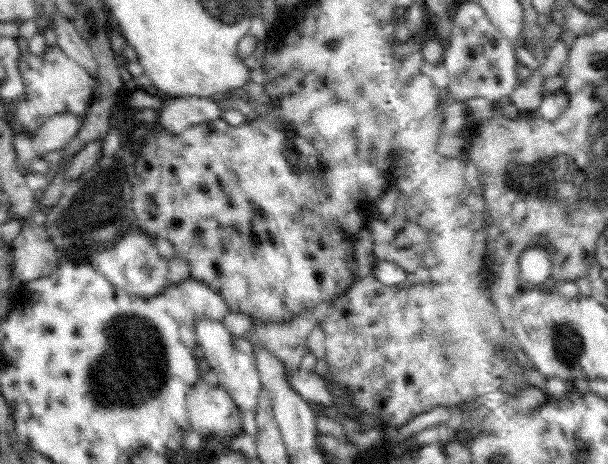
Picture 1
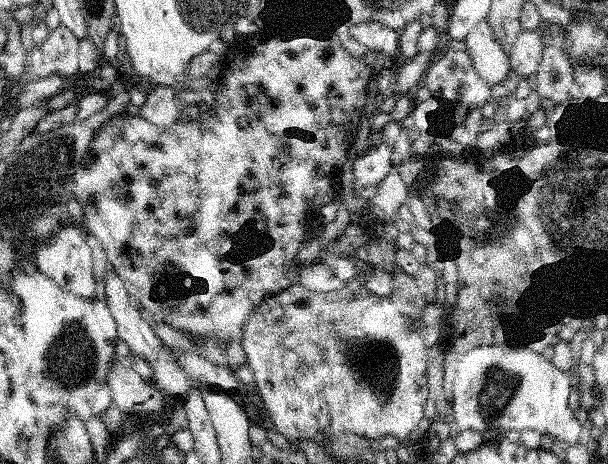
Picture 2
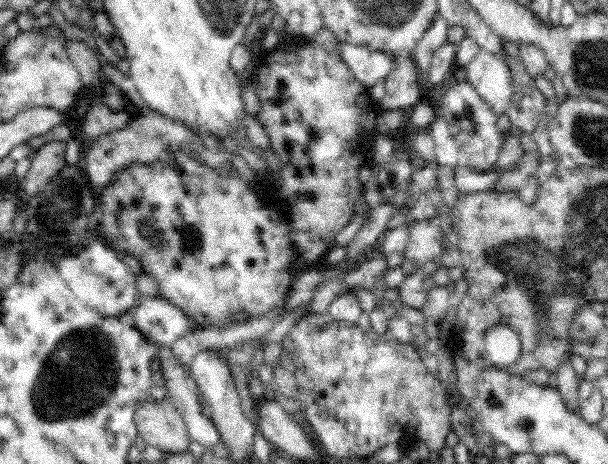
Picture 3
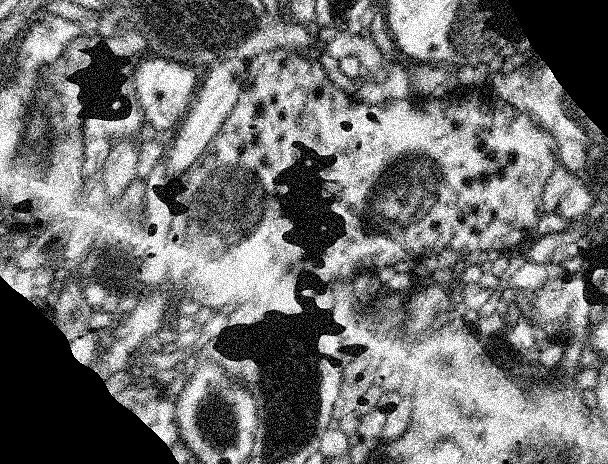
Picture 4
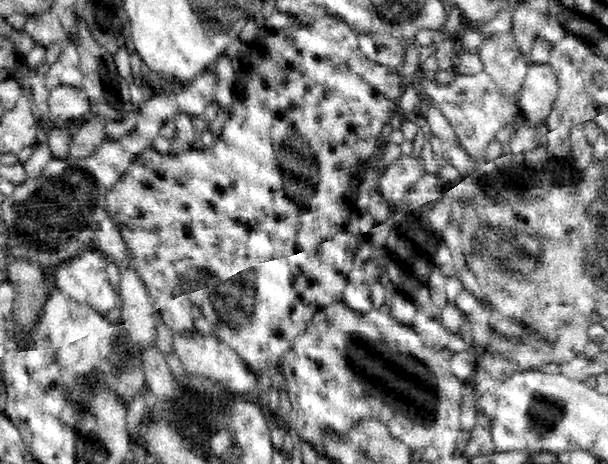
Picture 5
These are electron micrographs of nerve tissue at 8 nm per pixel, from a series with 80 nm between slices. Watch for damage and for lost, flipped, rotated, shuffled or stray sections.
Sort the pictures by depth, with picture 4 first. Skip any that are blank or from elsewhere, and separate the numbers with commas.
4, 5, 2, 1, 3

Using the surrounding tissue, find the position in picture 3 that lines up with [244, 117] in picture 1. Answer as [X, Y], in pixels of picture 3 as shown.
[222, 147]

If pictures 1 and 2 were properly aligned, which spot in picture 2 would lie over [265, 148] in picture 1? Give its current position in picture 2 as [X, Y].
[229, 166]

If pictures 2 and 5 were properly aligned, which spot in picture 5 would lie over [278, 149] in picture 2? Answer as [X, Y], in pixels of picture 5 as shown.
[294, 171]

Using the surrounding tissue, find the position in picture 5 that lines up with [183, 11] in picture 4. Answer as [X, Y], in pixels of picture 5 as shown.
[35, 228]

